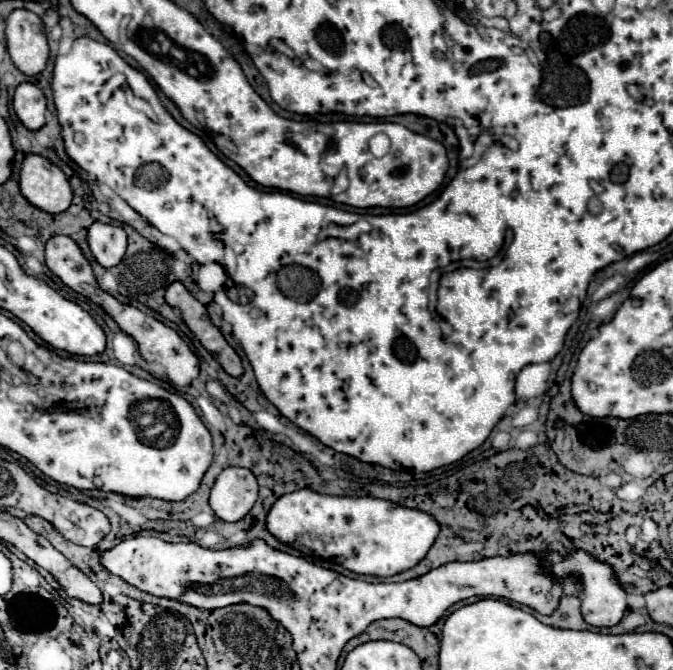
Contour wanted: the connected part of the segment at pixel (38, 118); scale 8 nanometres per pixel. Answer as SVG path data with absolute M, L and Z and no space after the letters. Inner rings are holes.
M22 82L14 94L14 110L28 130L40 130L46 114L44 92L36 84Z

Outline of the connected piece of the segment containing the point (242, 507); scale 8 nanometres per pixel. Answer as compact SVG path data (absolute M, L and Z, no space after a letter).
M224 468L210 492L210 506L224 522L244 518L258 498L258 484L248 468Z

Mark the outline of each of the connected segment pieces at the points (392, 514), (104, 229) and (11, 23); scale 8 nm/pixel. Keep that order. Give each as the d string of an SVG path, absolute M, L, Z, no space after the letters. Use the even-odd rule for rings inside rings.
M310 488L278 498L266 526L280 542L294 546L304 556L338 558L340 566L370 576L394 576L414 568L440 534L436 518L428 512L410 510L374 496L328 496Z
M94 222L88 230L88 244L98 264L112 268L126 254L126 232L122 226Z
M14 10L6 20L6 42L12 62L24 74L42 72L48 62L44 22L30 10Z

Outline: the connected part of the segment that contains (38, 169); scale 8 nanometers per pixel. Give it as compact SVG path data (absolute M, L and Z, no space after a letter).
M28 154L20 172L20 190L36 208L60 214L72 202L72 186L66 174L48 158Z

